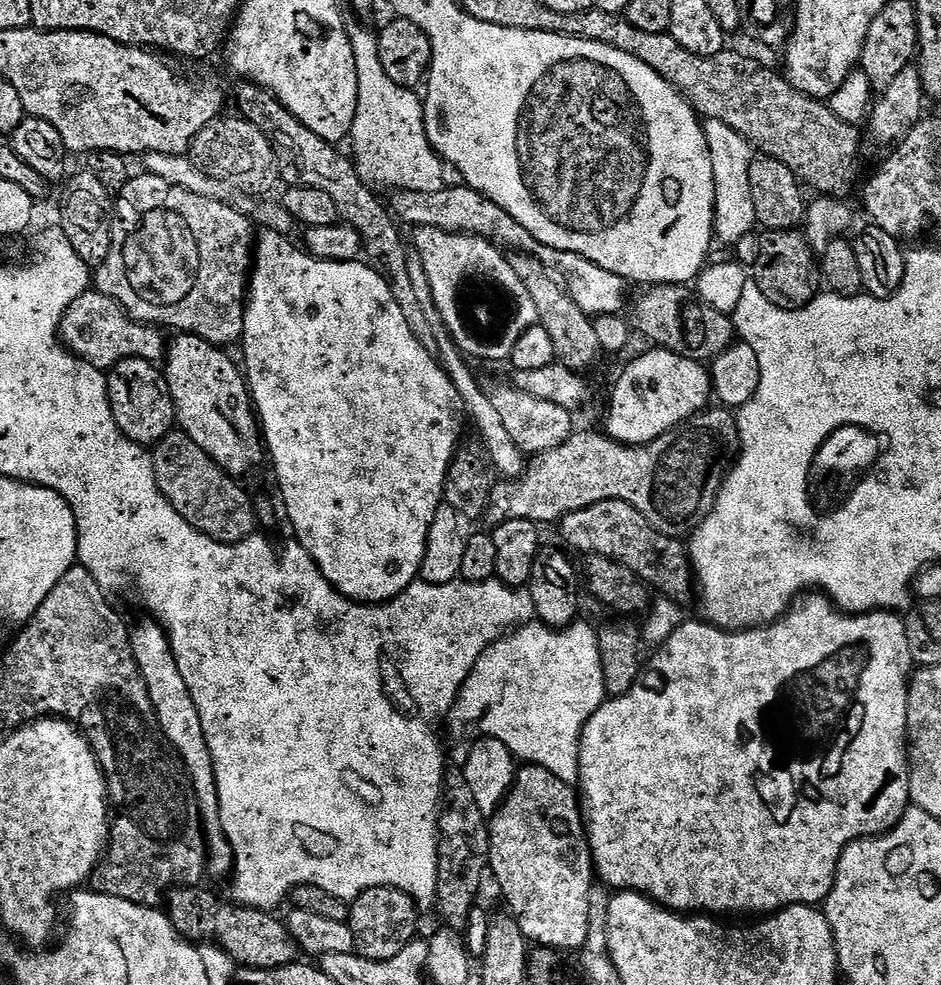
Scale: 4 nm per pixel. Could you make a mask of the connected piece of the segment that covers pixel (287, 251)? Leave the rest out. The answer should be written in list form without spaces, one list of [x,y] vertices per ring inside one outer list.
[[[261,231],[254,240],[254,263],[250,269],[250,287],[246,292],[246,307],[244,309],[244,334],[242,337],[242,345],[244,344],[244,364],[242,360],[242,368],[246,373],[246,383],[254,405],[254,411],[258,417],[259,423],[262,425],[262,439],[266,445],[267,455],[272,460],[272,468],[276,471],[276,480],[280,483],[280,496],[284,499],[284,512],[288,515],[288,520],[292,523],[292,528],[296,531],[295,539],[310,554],[310,558],[314,558],[314,562],[318,566],[318,570],[322,570],[322,574],[326,578],[326,582],[330,582],[336,589],[342,593],[347,600],[354,600],[358,604],[385,604],[387,600],[393,600],[398,594],[402,594],[411,584],[417,583],[420,575],[420,567],[423,564],[423,556],[426,554],[427,534],[430,532],[430,526],[434,521],[435,511],[438,510],[444,498],[444,483],[446,482],[446,474],[453,456],[458,451],[456,439],[460,436],[460,427],[466,424],[466,415],[464,413],[462,398],[454,388],[454,383],[444,373],[440,367],[440,361],[433,353],[428,352],[422,346],[422,342],[418,342],[418,338],[414,338],[414,330],[410,330],[410,322],[406,322],[406,317],[402,315],[402,306],[398,306],[398,302],[394,302],[394,294],[390,290],[390,286],[382,279],[380,273],[375,268],[364,262],[351,260],[350,262],[334,262],[333,260],[320,260],[316,256],[311,256],[303,247],[294,245],[288,241],[289,237],[283,232]]]

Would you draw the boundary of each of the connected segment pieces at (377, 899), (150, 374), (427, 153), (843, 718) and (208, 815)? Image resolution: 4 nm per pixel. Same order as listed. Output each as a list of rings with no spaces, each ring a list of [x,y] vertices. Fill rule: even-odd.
[[[371,888],[351,901],[346,923],[350,926],[350,934],[354,934],[355,953],[367,960],[389,960],[394,954],[402,954],[411,940],[417,939],[416,927],[420,924],[421,909],[413,896],[397,888]]]
[[[130,358],[118,362],[107,373],[108,401],[114,414],[114,422],[135,444],[155,446],[173,431],[176,424],[176,407],[168,389],[168,381],[157,365]]]
[[[349,27],[348,37],[354,50],[354,66],[358,70],[358,110],[352,123],[351,155],[358,174],[364,183],[373,190],[388,188],[398,192],[417,192],[418,194],[434,194],[446,187],[444,171],[446,165],[439,154],[432,148],[424,125],[424,102],[415,91],[398,86],[390,74],[382,66],[382,58],[378,58],[378,35],[368,28]]]
[[[804,594],[795,601],[794,607],[787,614],[772,624],[762,628],[746,628],[742,632],[728,632],[724,628],[717,628],[715,624],[701,622],[699,619],[685,619],[672,631],[670,638],[655,649],[652,661],[643,665],[640,677],[626,690],[626,694],[605,699],[604,705],[590,717],[582,730],[580,739],[580,779],[578,781],[578,799],[584,823],[588,830],[588,844],[592,848],[592,863],[597,877],[609,889],[625,892],[641,892],[655,900],[664,908],[670,908],[681,914],[720,914],[716,912],[760,912],[756,914],[771,914],[782,908],[789,908],[795,904],[823,905],[830,890],[834,886],[836,867],[842,858],[844,848],[855,840],[865,840],[868,836],[882,836],[902,819],[910,807],[911,774],[909,772],[909,739],[907,726],[908,689],[910,677],[914,672],[911,658],[907,626],[903,619],[898,618],[896,612],[862,612],[849,614],[841,612],[831,599],[824,594]]]
[[[147,619],[137,628],[131,629],[132,653],[146,682],[146,690],[150,694],[150,702],[158,718],[158,726],[162,734],[166,734],[170,746],[174,746],[174,750],[180,755],[180,761],[183,762],[184,770],[192,783],[207,843],[207,871],[216,876],[227,877],[232,870],[232,847],[222,830],[218,786],[214,778],[214,758],[210,758],[210,746],[206,746],[206,730],[202,730],[198,706],[194,706],[194,698],[190,698],[190,689],[186,687],[186,678],[182,678],[182,670],[178,670],[178,662],[174,658],[174,650],[168,641],[164,625],[155,619]]]

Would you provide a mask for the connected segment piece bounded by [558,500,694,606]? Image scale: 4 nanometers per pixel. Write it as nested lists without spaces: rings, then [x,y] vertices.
[[[607,500],[586,506],[565,516],[559,521],[559,528],[564,535],[563,543],[573,553],[582,552],[585,557],[602,555],[625,564],[649,589],[657,588],[663,599],[684,606],[694,596],[692,558],[688,555],[687,547],[677,537],[654,530],[654,526],[650,526],[650,522],[646,522],[646,518],[642,518],[642,514],[638,514],[630,502]]]

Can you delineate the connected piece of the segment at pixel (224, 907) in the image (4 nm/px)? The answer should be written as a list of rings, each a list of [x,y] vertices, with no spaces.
[[[204,886],[173,887],[166,896],[166,911],[174,930],[189,942],[207,942],[216,945],[241,969],[281,968],[297,963],[298,949],[287,923],[263,908],[246,908],[219,900]]]

